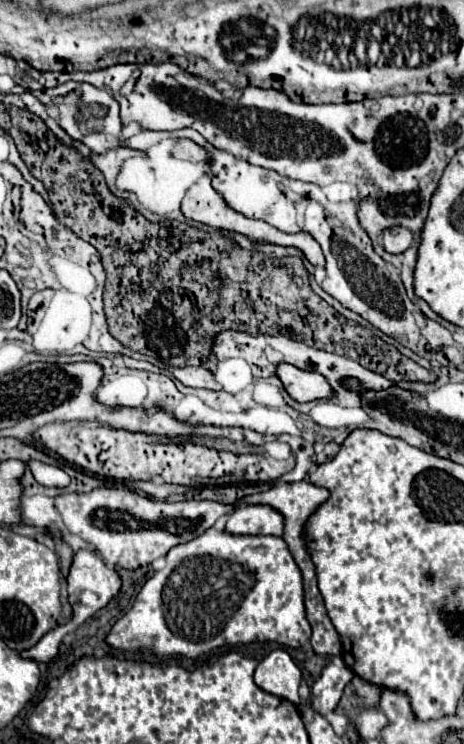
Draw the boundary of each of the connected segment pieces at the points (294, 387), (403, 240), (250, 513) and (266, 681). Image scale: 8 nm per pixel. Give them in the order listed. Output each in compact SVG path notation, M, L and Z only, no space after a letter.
M283 362L277 366L275 376L281 380L287 394L297 402L311 402L331 396L331 388L327 380L317 372L301 370Z
M393 226L393 230L385 230L383 234L383 248L391 254L401 254L411 246L411 242L413 242L411 232L401 226Z
M241 506L227 520L229 534L283 534L283 516L269 506Z
M273 650L267 654L257 670L255 670L255 684L279 698L285 698L293 704L299 704L299 682L301 682L301 670L293 662L293 658L285 650Z

